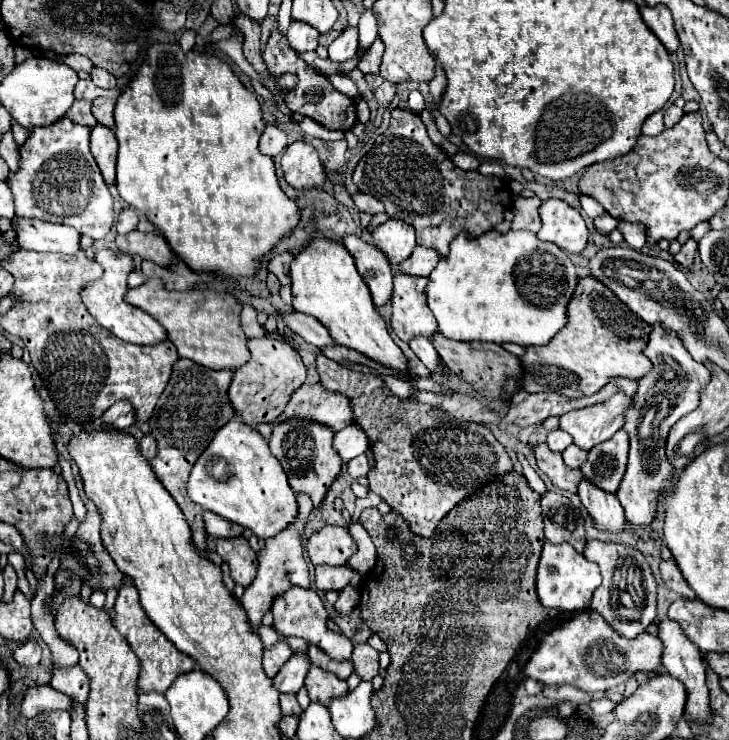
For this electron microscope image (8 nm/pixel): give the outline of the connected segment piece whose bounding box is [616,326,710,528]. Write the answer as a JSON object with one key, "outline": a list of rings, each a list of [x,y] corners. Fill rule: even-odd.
{"outline":[[[654,326],[644,354],[652,360],[654,368],[638,382],[634,406],[626,414],[624,430],[630,436],[630,456],[626,474],[616,492],[622,508],[626,510],[626,520],[640,528],[648,526],[656,518],[658,502],[672,490],[676,482],[676,470],[666,458],[668,432],[682,416],[698,408],[700,388],[708,384],[710,378],[710,370],[704,364],[692,360],[682,340],[676,334],[664,332],[660,326]]]}

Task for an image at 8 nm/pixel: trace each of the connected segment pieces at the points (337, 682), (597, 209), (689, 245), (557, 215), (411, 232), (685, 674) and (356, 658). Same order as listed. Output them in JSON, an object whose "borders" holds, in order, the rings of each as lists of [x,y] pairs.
{"borders":[[[[310,662],[308,676],[304,680],[304,686],[308,690],[308,696],[312,702],[320,702],[328,706],[330,698],[342,696],[348,692],[348,686],[338,676],[332,676],[332,672],[324,672],[322,668],[316,668],[316,664]]],[[[579,195],[580,205],[585,213],[592,219],[596,216],[602,216],[605,213],[604,208],[593,198]]],[[[690,238],[690,240],[680,248],[680,252],[674,256],[674,260],[676,260],[680,266],[690,268],[690,266],[694,264],[694,258],[696,258],[696,248],[698,248],[698,244]]],[[[544,200],[540,206],[540,240],[552,242],[564,252],[578,254],[588,244],[588,228],[578,210],[562,200]]],[[[388,218],[372,232],[376,248],[380,248],[392,266],[400,266],[416,248],[416,230],[396,218]]],[[[668,616],[658,620],[658,636],[664,642],[664,656],[662,656],[664,668],[686,688],[686,708],[684,708],[686,722],[710,722],[712,710],[710,710],[710,698],[706,686],[706,668],[702,664],[702,652],[696,648],[696,644],[692,644],[684,636],[680,624],[676,624],[676,620],[670,620]]],[[[358,644],[352,652],[352,662],[354,662],[354,672],[362,680],[372,680],[380,666],[378,666],[378,650],[370,648],[368,644]]]]}

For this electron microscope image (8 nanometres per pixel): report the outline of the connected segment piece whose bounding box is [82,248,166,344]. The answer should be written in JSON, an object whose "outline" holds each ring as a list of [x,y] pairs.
{"outline":[[[102,248],[102,250],[94,252],[92,260],[100,262],[100,266],[104,268],[104,274],[94,284],[86,284],[82,288],[82,300],[88,308],[88,312],[98,320],[98,324],[132,344],[156,344],[156,342],[166,340],[164,328],[156,320],[152,320],[152,316],[148,316],[146,312],[138,312],[134,306],[126,304],[122,298],[128,290],[126,278],[128,278],[128,272],[132,270],[132,258],[124,252],[114,252],[114,250]]]}

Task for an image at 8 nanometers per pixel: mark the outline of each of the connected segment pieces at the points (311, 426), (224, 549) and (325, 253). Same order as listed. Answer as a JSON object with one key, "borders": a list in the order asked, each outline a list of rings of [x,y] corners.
{"borders":[[[[298,418],[286,420],[284,424],[276,424],[270,438],[270,450],[284,466],[294,494],[308,494],[312,498],[314,510],[322,504],[328,488],[332,486],[342,468],[342,460],[332,448],[332,438],[334,430],[330,430],[328,426]]],[[[218,538],[216,540],[216,552],[222,556],[222,560],[230,566],[230,576],[240,586],[250,586],[256,576],[256,552],[250,548],[248,540],[238,538]]],[[[312,238],[308,248],[302,250],[298,256],[294,256],[294,262],[290,266],[290,276],[292,276],[292,306],[296,312],[310,314],[316,320],[320,320],[328,328],[336,344],[352,348],[362,356],[366,356],[368,360],[392,368],[396,374],[410,376],[406,356],[390,338],[384,318],[372,304],[368,286],[364,284],[364,280],[360,280],[352,256],[340,242]]]]}

